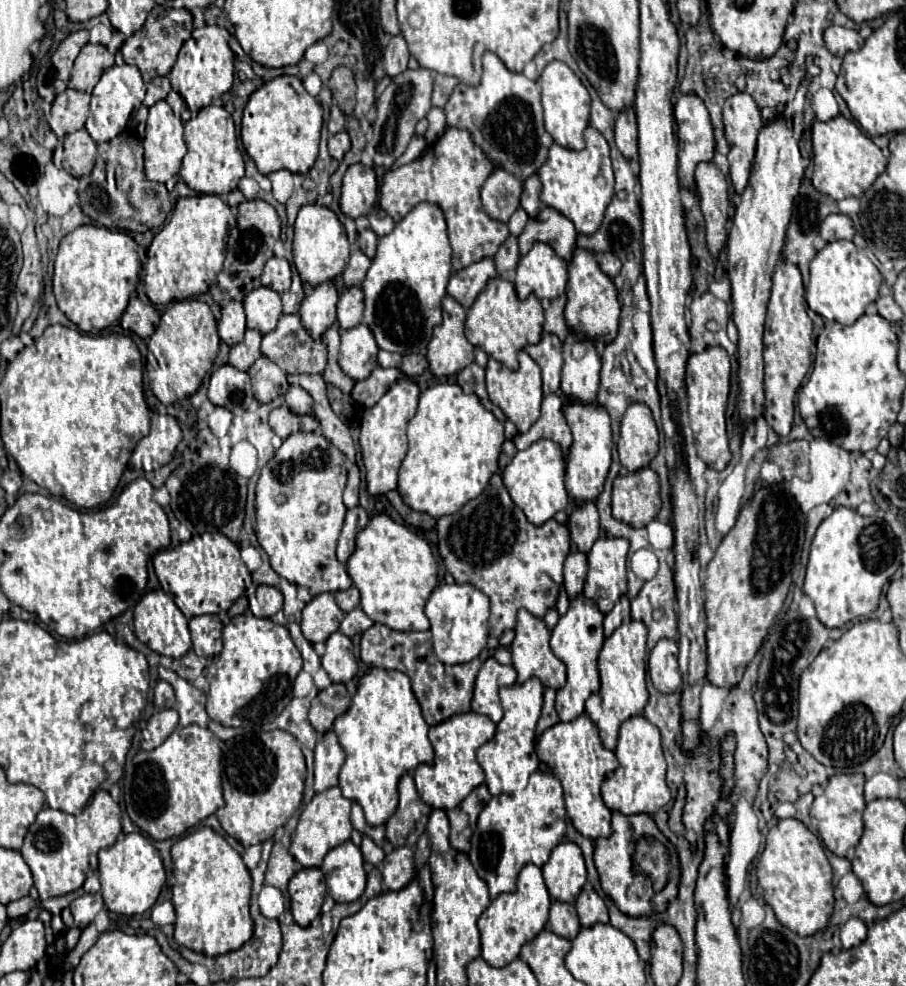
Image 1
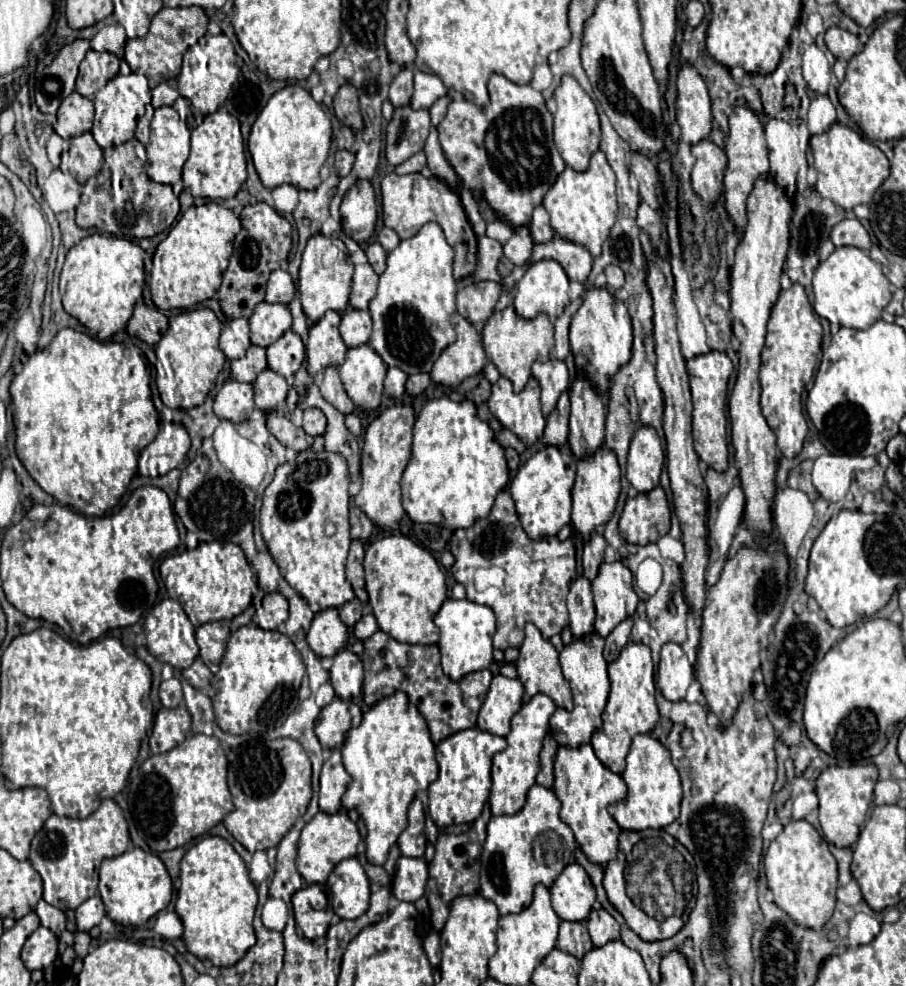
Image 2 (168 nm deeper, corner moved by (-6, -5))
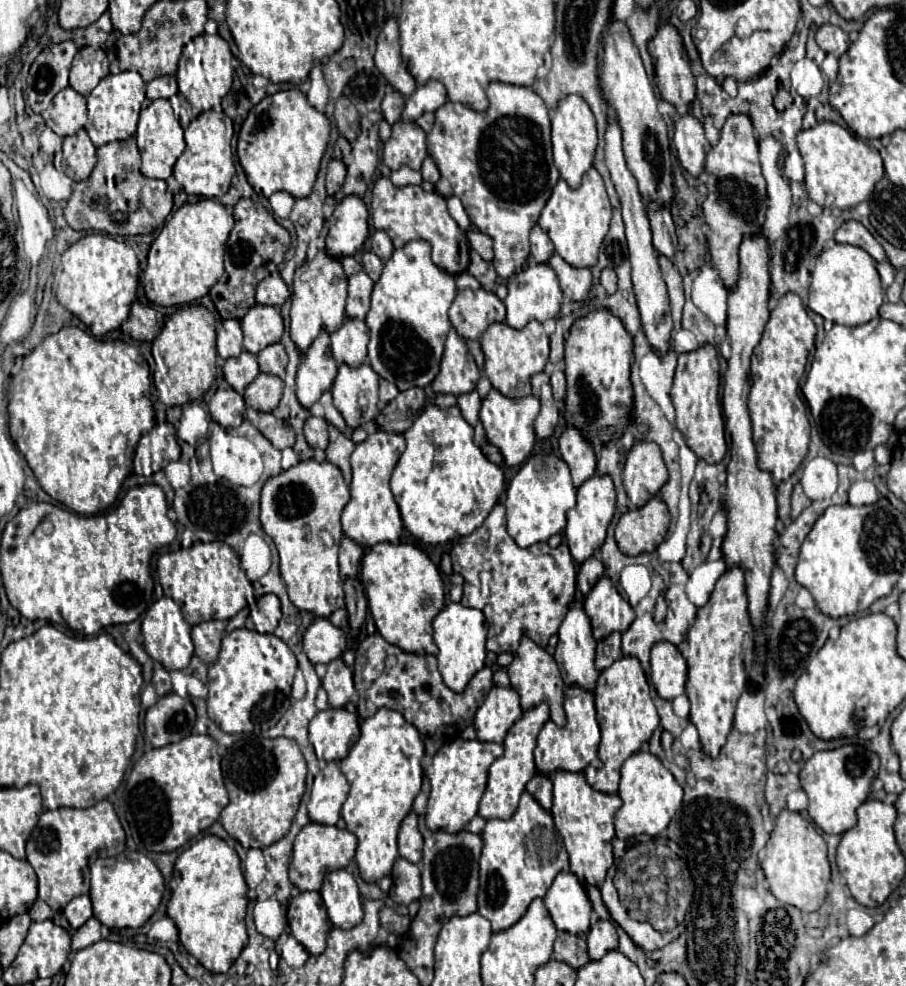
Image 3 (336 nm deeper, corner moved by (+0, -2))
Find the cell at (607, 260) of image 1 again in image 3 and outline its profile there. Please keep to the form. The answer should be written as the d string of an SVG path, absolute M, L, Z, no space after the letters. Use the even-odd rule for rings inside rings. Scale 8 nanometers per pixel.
M603 269L601 271L601 285L605 287L605 291L611 295L617 291L617 275L613 269Z

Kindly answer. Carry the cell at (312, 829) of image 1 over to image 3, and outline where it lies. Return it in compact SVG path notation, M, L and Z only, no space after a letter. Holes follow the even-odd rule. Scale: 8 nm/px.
M309 823L295 837L293 859L289 865L289 879L299 891L311 891L311 889L319 891L325 873L331 873L335 869L345 869L355 857L355 849L357 849L357 839L347 829Z

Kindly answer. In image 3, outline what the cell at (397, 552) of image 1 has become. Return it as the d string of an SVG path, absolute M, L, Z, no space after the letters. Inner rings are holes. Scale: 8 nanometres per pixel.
M379 543L371 549L365 551L363 561L361 561L361 575L359 579L363 581L365 593L367 593L367 603L371 609L371 615L375 619L377 631L385 641L391 645L401 647L405 653L419 653L419 655L435 655L439 649L433 641L433 619L445 605L445 591L443 591L443 581L437 571L437 567L431 563L431 559L417 547L405 545L405 543Z

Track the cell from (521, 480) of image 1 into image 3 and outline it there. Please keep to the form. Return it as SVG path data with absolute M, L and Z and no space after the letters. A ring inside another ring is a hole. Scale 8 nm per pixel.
M535 453L531 455L507 487L507 533L519 547L531 547L533 543L547 541L565 529L565 513L575 507L577 489L571 483L569 467L557 455Z

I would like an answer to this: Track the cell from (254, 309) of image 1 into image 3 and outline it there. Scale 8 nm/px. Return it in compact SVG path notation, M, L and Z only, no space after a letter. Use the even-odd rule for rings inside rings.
M255 305L241 319L241 329L245 335L245 351L257 355L267 345L273 345L283 335L283 319L275 307Z

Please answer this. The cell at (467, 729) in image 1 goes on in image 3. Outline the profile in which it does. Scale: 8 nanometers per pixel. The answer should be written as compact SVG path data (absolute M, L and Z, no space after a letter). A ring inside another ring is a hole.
M455 739L443 745L427 771L431 781L431 795L427 803L425 823L431 831L447 831L447 833L461 833L465 825L477 815L479 801L485 793L487 785L487 771L489 765L503 755L503 747L497 743L481 743L481 741L463 741Z

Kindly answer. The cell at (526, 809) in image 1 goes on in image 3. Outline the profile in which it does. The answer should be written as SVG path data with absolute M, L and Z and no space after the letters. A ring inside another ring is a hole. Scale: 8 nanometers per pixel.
M529 793L521 795L519 809L515 811L515 815L511 819L489 819L481 837L483 837L485 845L483 845L483 853L481 853L481 861L479 861L481 887L479 887L479 909L477 911L491 923L493 933L499 933L499 931L515 925L523 917L523 913L527 911L527 907L531 905L533 899L545 897L545 893L551 887L557 873L569 869L569 857L563 847L561 835L557 833L557 829L553 825L553 817Z

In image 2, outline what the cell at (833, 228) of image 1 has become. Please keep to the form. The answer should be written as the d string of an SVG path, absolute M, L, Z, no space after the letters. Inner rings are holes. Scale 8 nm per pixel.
M853 218L853 220L841 220L839 224L833 226L831 230L831 242L839 248L839 246L857 246L861 250L869 250L871 248L871 238L867 234L867 230L863 228L863 224Z

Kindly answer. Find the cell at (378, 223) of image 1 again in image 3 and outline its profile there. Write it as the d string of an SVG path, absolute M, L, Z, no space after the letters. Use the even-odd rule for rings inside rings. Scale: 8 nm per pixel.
M375 231L373 237L371 237L371 251L385 263L391 257L391 253L395 251L395 247L393 247L393 243L391 243L387 233Z

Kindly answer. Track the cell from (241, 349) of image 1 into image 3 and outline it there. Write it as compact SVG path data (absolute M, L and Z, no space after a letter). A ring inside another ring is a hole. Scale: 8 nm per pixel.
M243 351L239 357L231 357L231 359L225 361L223 373L225 373L225 381L227 381L237 393L243 393L245 387L259 375L257 357L255 357L253 353Z

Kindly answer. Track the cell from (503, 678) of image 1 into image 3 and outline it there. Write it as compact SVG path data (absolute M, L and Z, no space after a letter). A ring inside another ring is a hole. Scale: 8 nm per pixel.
M493 687L475 715L475 731L479 741L503 743L511 725L523 715L519 695L511 687Z

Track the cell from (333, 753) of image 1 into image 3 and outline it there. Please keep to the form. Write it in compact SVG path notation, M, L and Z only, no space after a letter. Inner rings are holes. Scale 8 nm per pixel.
M335 761L325 763L311 789L311 799L307 803L309 819L319 821L319 825L335 825L339 821L339 811L347 799L347 793L349 783L339 765Z

